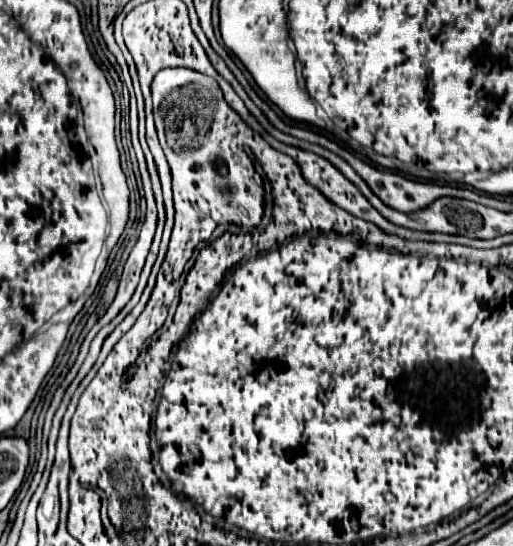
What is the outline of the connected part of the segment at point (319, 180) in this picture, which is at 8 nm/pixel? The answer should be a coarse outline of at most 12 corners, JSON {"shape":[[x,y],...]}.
{"shape":[[273,139],[299,161],[303,177],[355,217],[407,239],[459,243],[463,235],[427,233],[387,221],[327,159]]}

